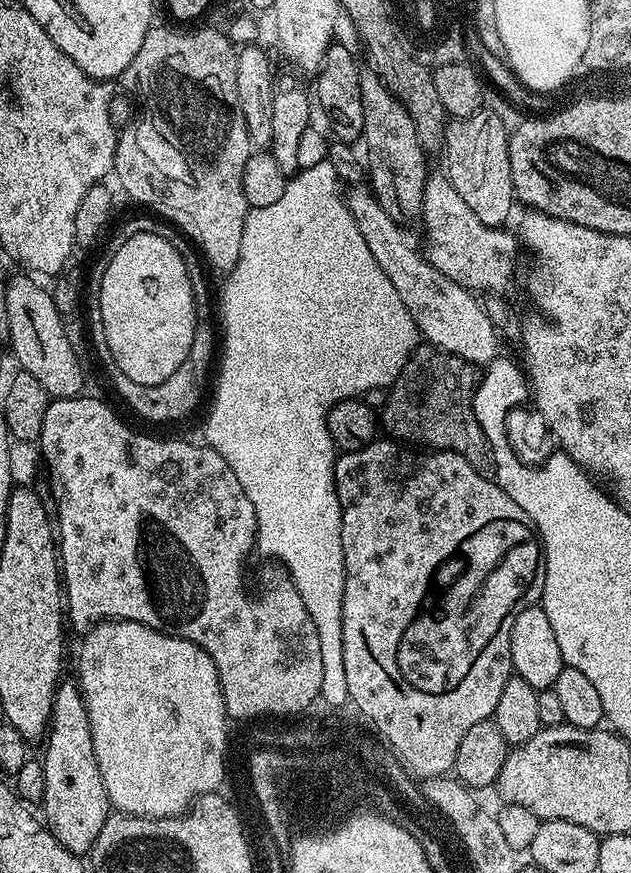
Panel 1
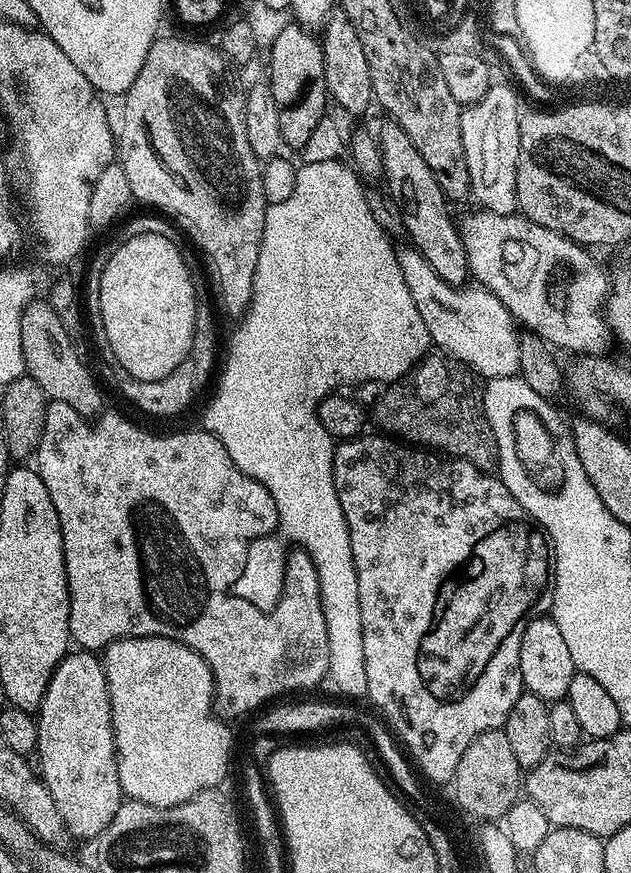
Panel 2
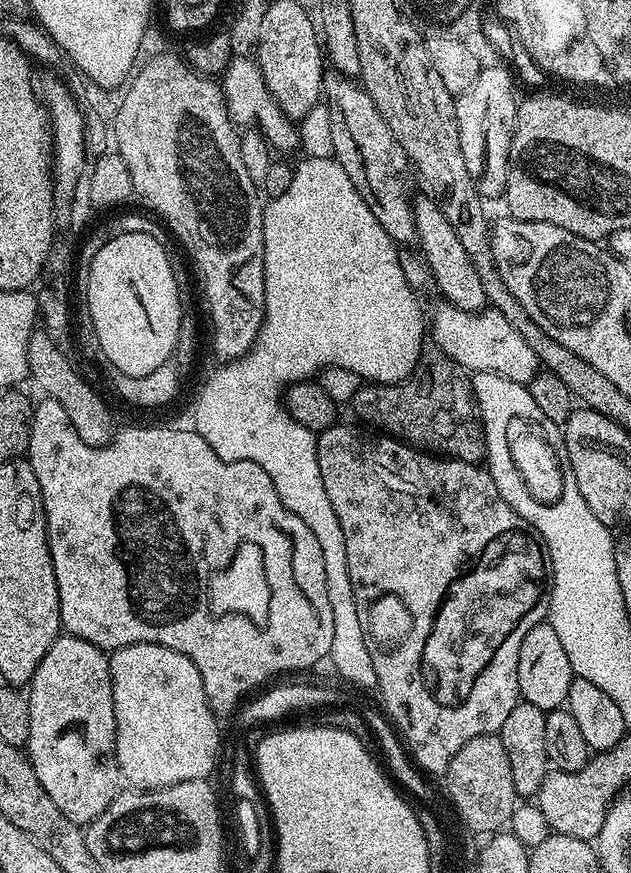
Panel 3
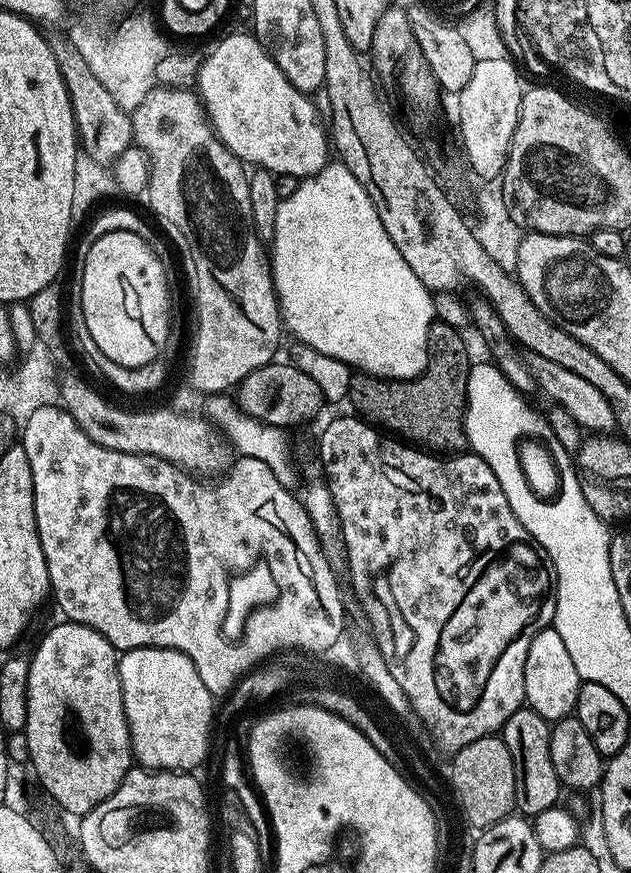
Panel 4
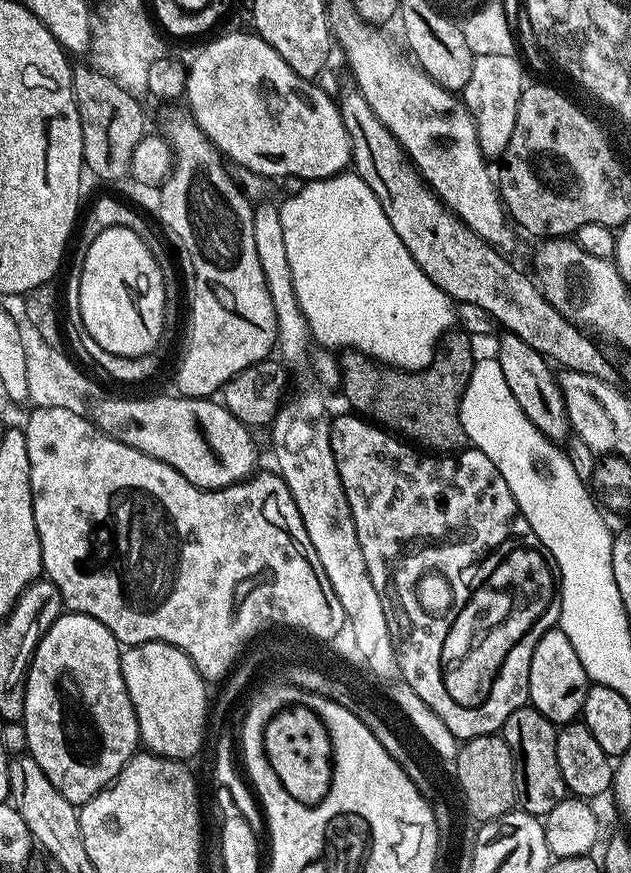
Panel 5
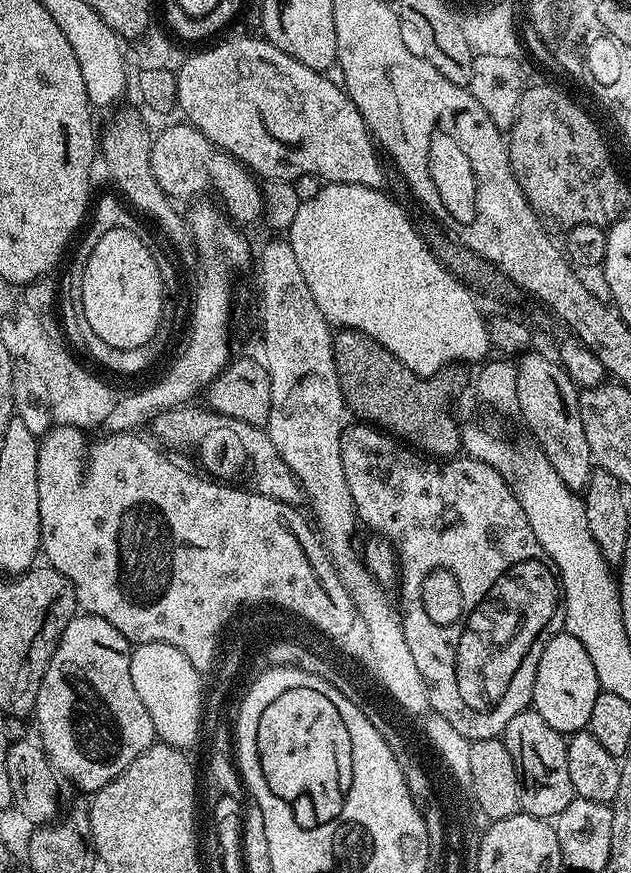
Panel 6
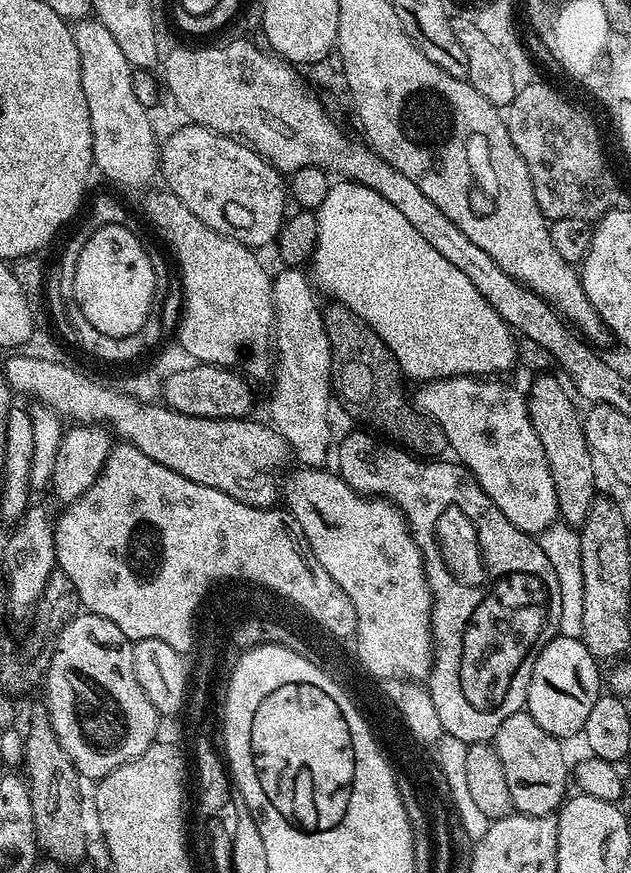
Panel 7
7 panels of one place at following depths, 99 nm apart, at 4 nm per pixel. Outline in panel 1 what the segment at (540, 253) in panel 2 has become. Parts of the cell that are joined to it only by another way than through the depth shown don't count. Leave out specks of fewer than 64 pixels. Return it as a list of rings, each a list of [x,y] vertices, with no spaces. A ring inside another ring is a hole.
[[[429,175],[424,187],[423,220],[424,232],[428,235],[426,259],[443,275],[476,294],[504,294],[504,291],[511,286],[512,275],[516,272],[517,237],[513,233],[512,237],[507,232],[509,230],[507,227],[491,228],[478,222],[474,210],[470,210],[470,206],[466,206],[466,202],[462,202],[462,197],[458,194],[458,190],[454,190],[454,186],[448,180],[447,175]]]

